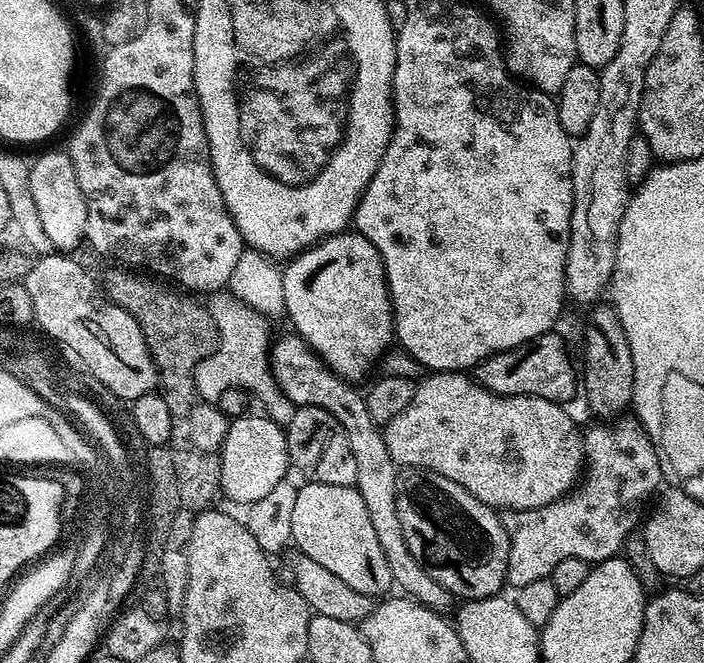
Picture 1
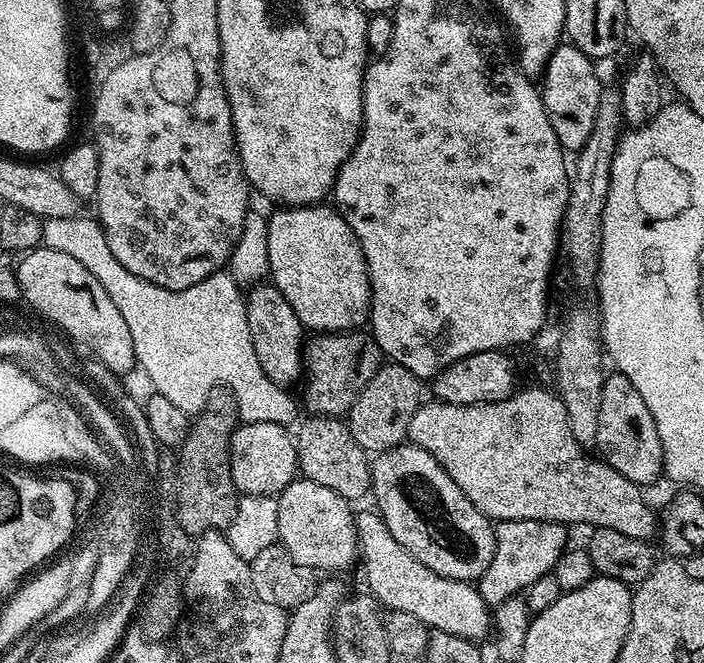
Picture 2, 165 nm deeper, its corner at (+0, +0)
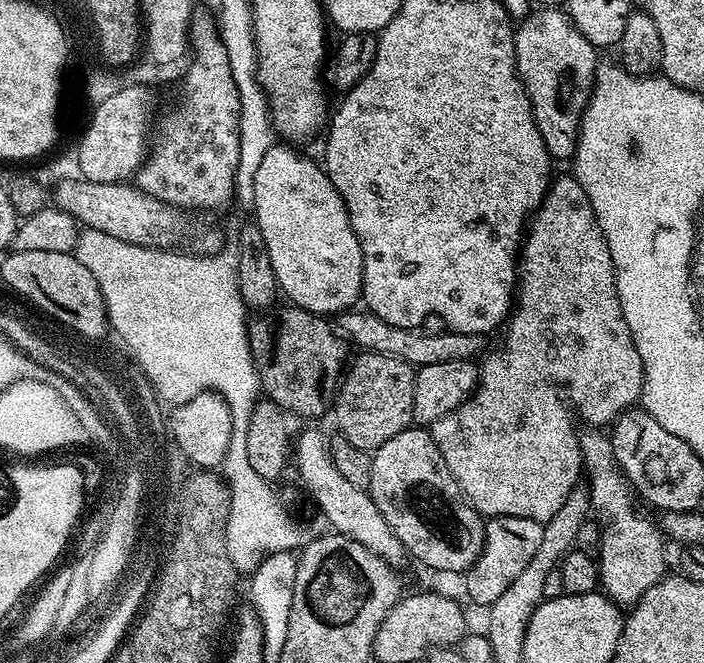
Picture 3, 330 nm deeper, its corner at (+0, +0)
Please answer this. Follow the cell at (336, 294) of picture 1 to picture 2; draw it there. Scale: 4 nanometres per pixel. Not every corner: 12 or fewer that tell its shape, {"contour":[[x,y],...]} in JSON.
{"contour":[[335,207],[267,217],[271,283],[305,329],[367,325],[362,246]]}

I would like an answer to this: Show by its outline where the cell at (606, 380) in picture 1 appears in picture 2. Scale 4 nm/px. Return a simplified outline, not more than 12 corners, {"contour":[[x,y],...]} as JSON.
{"contour":[[604,377],[596,448],[622,478],[661,479],[658,428],[634,382]]}

